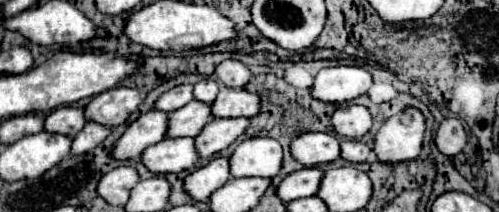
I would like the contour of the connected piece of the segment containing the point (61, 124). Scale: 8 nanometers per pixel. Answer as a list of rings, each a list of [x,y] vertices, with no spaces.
[[[58,107],[46,115],[46,131],[60,135],[76,135],[86,125],[86,115],[82,107]]]

